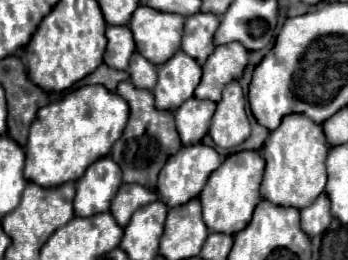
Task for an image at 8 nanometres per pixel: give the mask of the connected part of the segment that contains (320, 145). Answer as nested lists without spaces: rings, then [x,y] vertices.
[[[302,114],[284,116],[282,124],[270,132],[260,154],[265,160],[264,180],[262,180],[260,194],[268,202],[276,206],[294,206],[302,210],[310,206],[324,192],[326,186],[324,162],[328,154],[328,144],[322,128],[314,124],[308,116]]]

